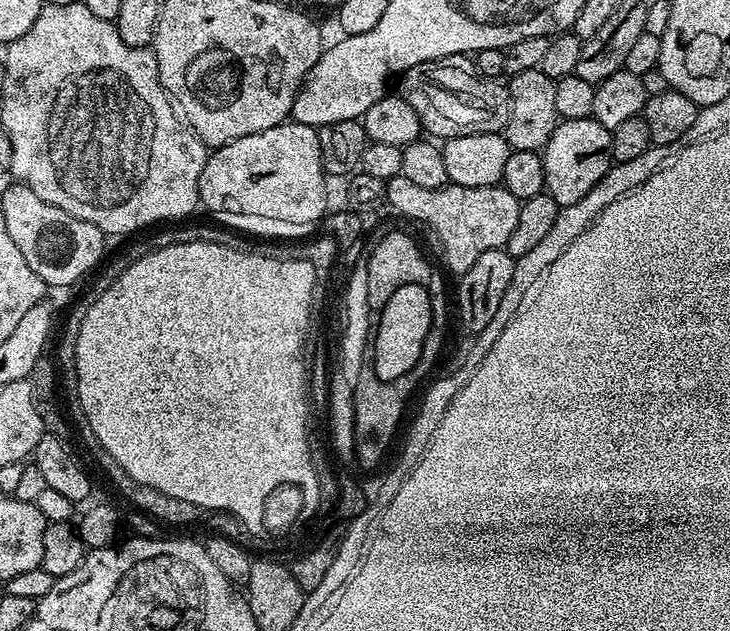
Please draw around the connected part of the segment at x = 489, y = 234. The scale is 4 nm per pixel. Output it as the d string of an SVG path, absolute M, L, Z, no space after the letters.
M398 175L390 178L384 185L384 199L387 207L392 207L400 216L408 220L417 220L420 224L429 224L436 231L440 244L444 247L444 260L456 278L464 276L474 262L486 250L504 248L514 226L518 226L518 210L521 201L502 186L458 186L447 183L438 190L425 190L410 182L410 178Z

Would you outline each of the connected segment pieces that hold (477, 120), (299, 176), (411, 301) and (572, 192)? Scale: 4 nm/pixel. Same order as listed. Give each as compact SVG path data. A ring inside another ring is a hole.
M467 55L422 62L399 79L398 95L418 114L420 127L429 137L445 141L466 134L500 132L508 123L507 87L499 79L481 76Z
M285 122L274 126L270 130L262 130L258 134L250 134L249 136L232 140L229 144L219 145L209 155L206 166L202 166L202 174L198 178L198 190L200 191L200 204L202 208L205 208L213 216L211 219L235 230L237 233L251 234L257 238L304 238L317 231L315 228L318 228L318 225L323 221L326 213L329 211L327 182L329 183L326 179L324 163L322 162L319 131L311 124Z
M422 284L401 286L386 302L382 315L374 324L374 339L370 344L370 366L380 380L402 378L422 358L422 346L426 346L426 334L432 329L434 301L427 287Z
M591 116L577 120L560 120L554 134L550 134L550 142L542 149L544 158L544 187L558 202L561 208L570 206L570 202L578 202L594 187L594 182L602 178L612 167L612 133L602 122L593 120Z

